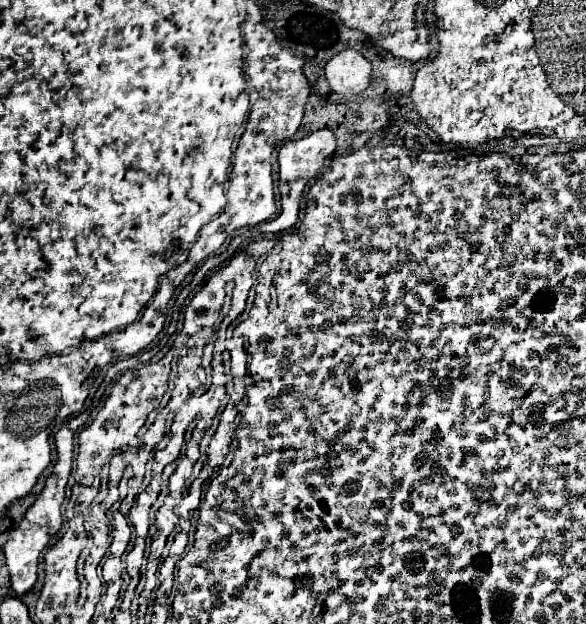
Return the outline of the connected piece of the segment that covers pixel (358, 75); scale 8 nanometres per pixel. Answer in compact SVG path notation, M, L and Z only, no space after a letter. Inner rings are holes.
M345 49L325 65L325 79L335 93L359 93L369 85L371 63L355 49Z

